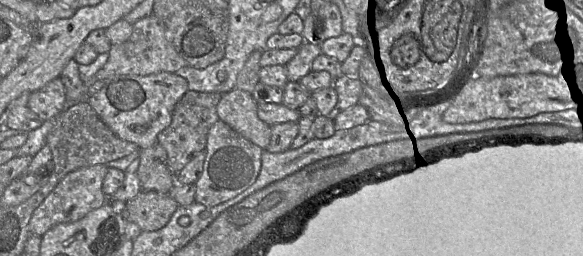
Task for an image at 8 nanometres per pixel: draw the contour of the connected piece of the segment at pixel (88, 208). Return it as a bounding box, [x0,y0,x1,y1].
[29,164,108,236]

